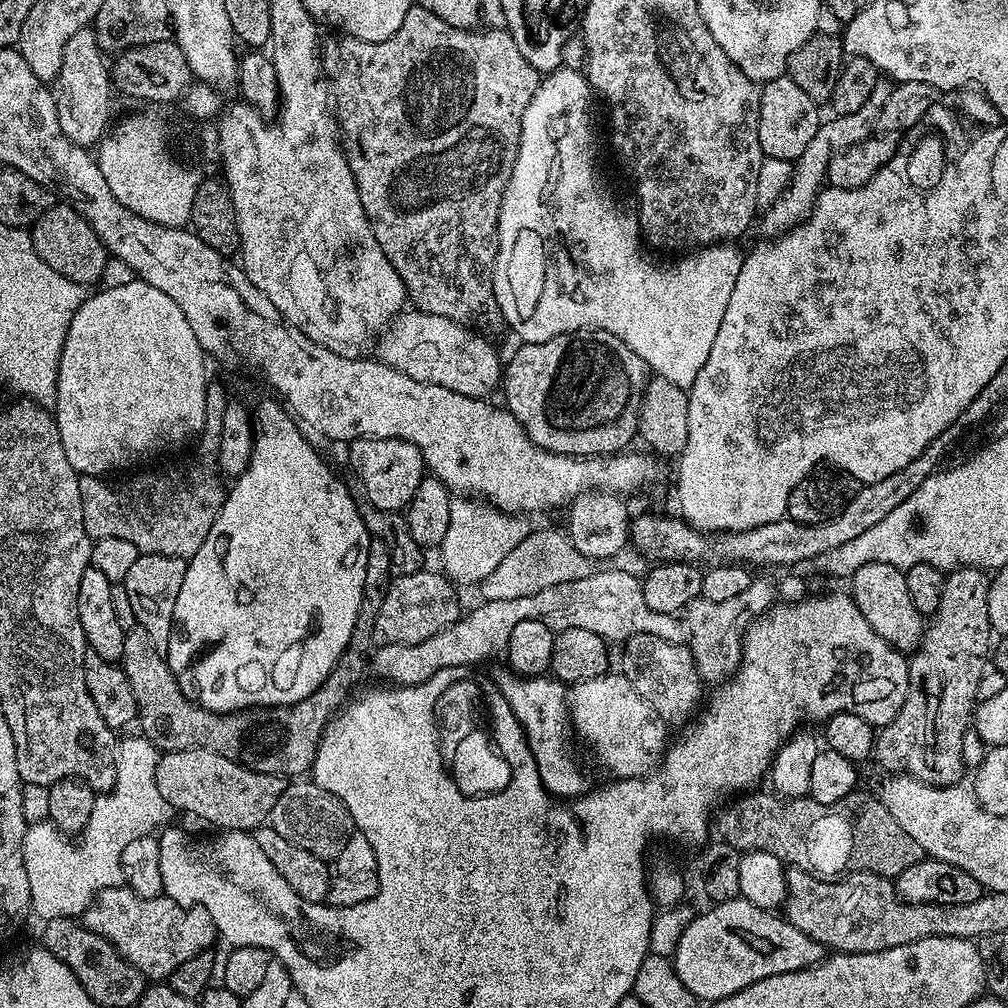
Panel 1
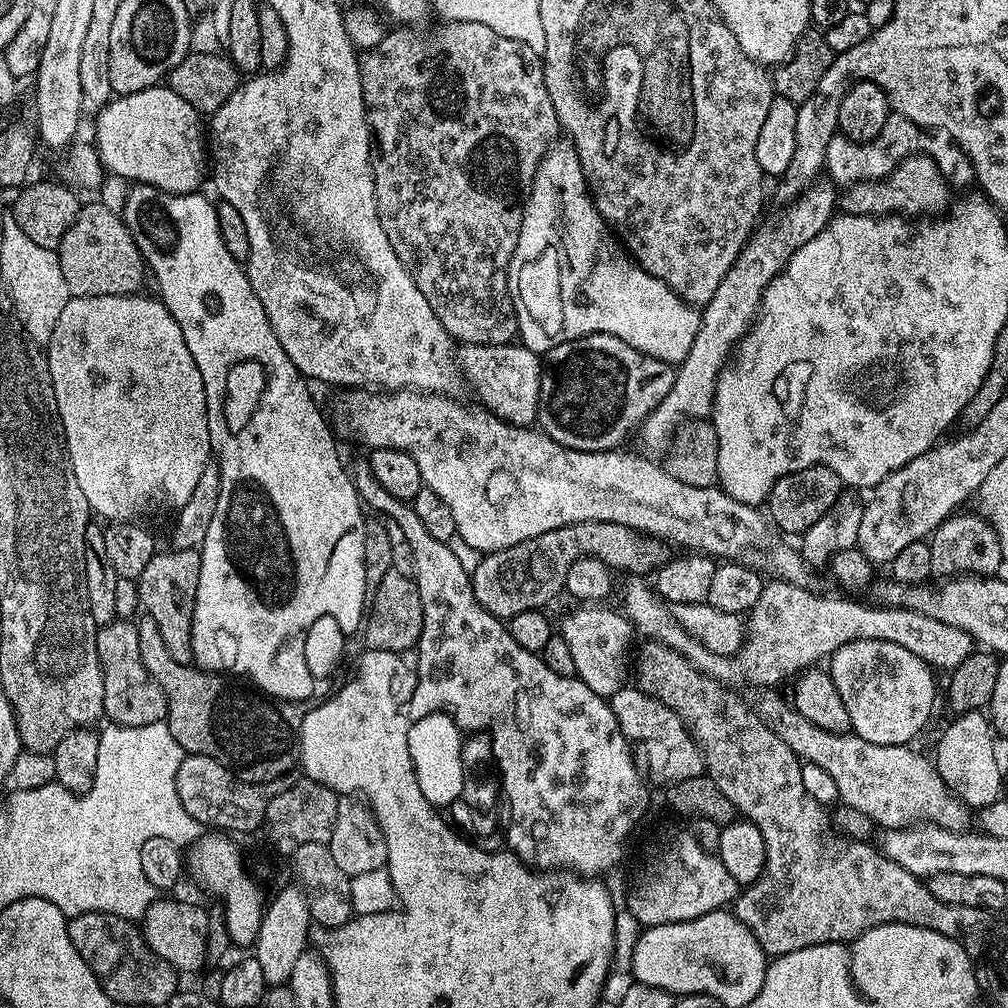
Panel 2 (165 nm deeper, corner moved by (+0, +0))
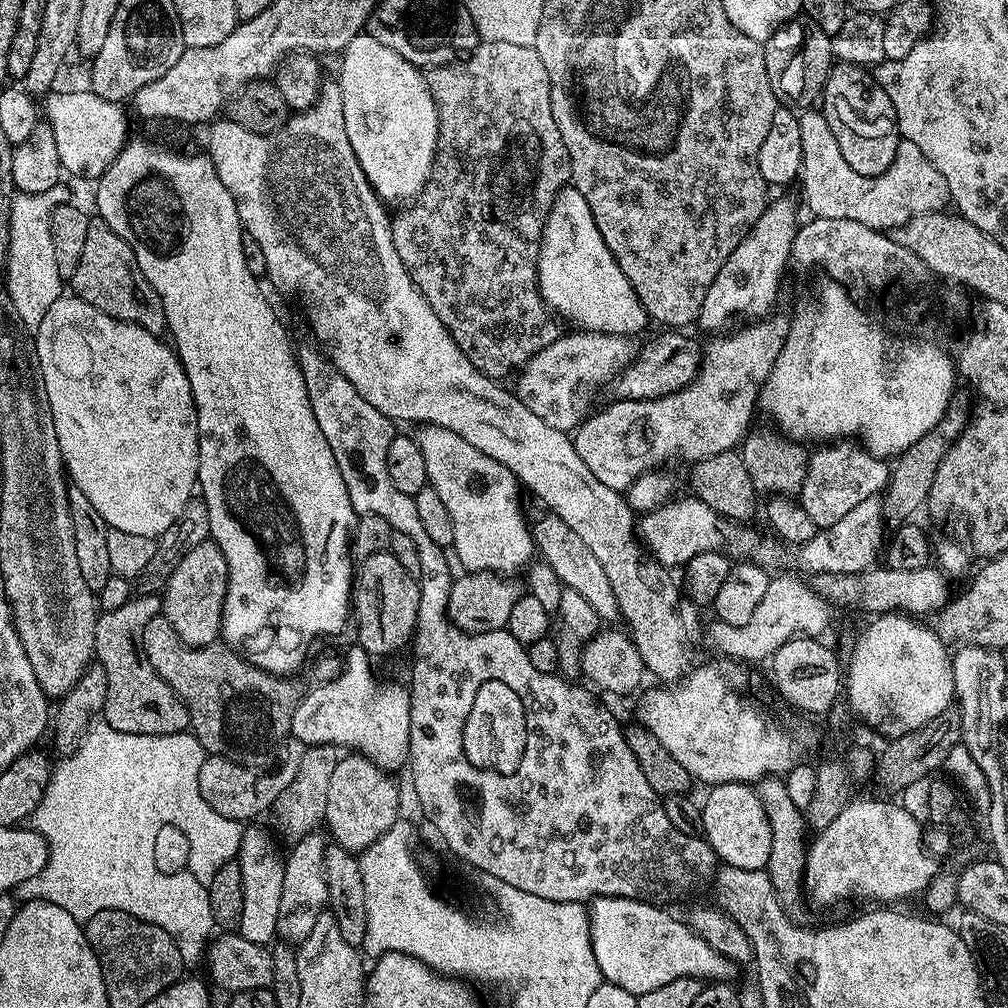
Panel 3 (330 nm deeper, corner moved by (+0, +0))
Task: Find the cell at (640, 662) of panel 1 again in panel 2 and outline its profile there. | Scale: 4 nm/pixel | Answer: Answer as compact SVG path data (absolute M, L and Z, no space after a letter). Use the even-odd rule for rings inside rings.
M644 642L640 648L640 653L634 656L634 672L636 668L636 680L641 692L645 696L652 696L653 699L659 700L661 704L665 704L673 714L681 722L681 725L690 733L693 740L696 741L697 748L700 749L700 755L704 757L704 766L708 779L714 781L718 786L718 790L722 790L722 794L726 794L726 798L737 810L737 813L750 824L756 824L758 830L764 839L764 869L758 877L755 884L747 885L741 891L740 895L734 901L734 909L736 908L736 916L741 925L754 937L757 944L765 953L769 952L769 957L775 958L785 956L794 950L802 950L810 946L818 946L819 944L846 944L858 939L858 937L866 930L877 928L878 926L886 926L887 924L909 924L910 926L922 926L926 930L934 930L938 934L946 934L957 938L963 937L964 928L967 930L975 930L985 923L985 909L971 908L970 906L950 906L946 902L938 902L938 898L934 898L934 894L930 894L927 883L921 877L910 874L910 870L906 870L898 862L888 859L883 851L871 848L871 843L862 840L850 840L843 835L824 836L824 812L825 805L814 802L814 798L810 798L806 794L806 788L802 786L802 763L799 756L794 754L794 750L790 750L790 746L786 746L786 742L782 742L782 738L778 738L778 734L772 729L772 725L764 719L763 715L751 712L734 693L721 681L716 680L713 676L702 674L694 667L693 664L685 656L680 656L673 648L668 648L665 644L657 644L655 642Z

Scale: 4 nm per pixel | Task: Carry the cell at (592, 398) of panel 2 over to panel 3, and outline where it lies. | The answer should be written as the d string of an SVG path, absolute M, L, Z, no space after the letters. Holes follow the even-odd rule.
M664 330L650 341L615 381L615 395L621 400L657 400L682 390L700 372L701 345L696 345L684 330Z

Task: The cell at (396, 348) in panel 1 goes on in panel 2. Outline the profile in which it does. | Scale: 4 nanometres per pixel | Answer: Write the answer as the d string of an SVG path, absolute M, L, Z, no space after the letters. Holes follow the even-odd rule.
M519 342L486 346L485 344L466 344L459 349L458 363L464 383L476 391L483 407L499 420L505 420L519 428L537 423L536 415L540 409L540 373L542 360L535 352Z

